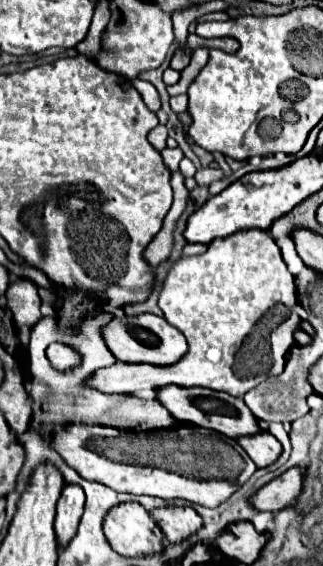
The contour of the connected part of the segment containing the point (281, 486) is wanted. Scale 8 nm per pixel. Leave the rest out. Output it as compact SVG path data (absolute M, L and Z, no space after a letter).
M291 468L281 476L277 476L275 480L271 480L269 484L265 484L259 492L255 492L249 498L249 502L253 508L261 512L275 512L287 508L295 504L301 492L301 482L303 482L303 474L297 468Z

